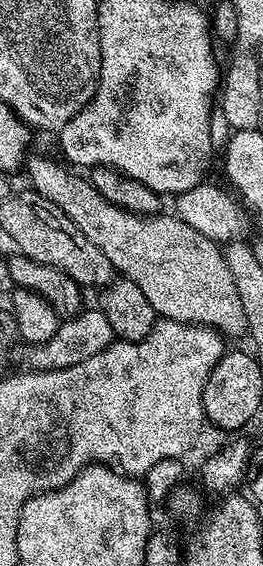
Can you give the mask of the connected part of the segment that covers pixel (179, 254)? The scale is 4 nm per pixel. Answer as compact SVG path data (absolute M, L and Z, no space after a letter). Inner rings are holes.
M31 157L25 161L27 181L37 195L49 199L109 259L112 270L141 287L153 311L160 318L186 325L210 325L224 338L247 333L245 311L233 275L229 275L223 249L201 231L193 231L189 223L160 211L149 217L125 211L95 190L86 176L78 177L62 160ZM71 172L71 173L70 173Z

